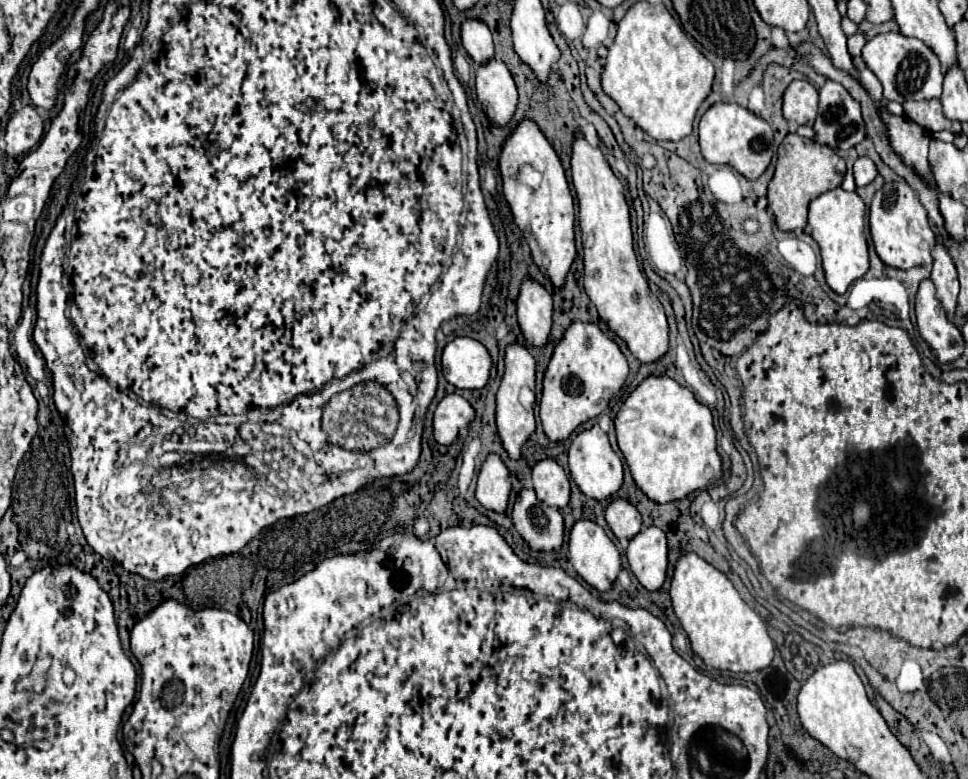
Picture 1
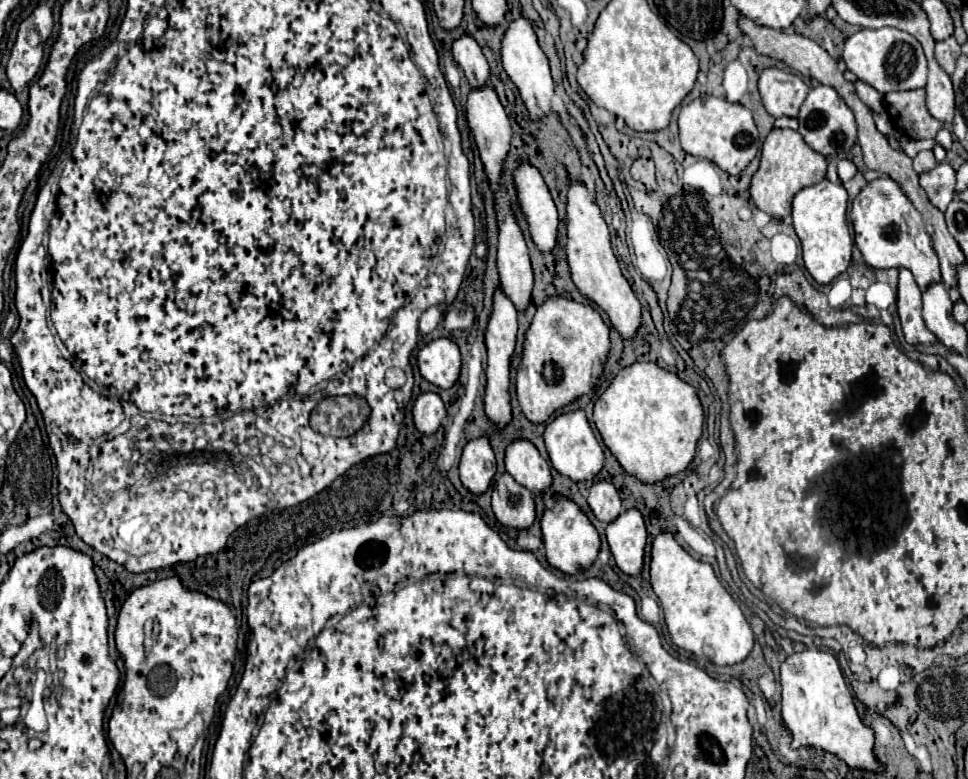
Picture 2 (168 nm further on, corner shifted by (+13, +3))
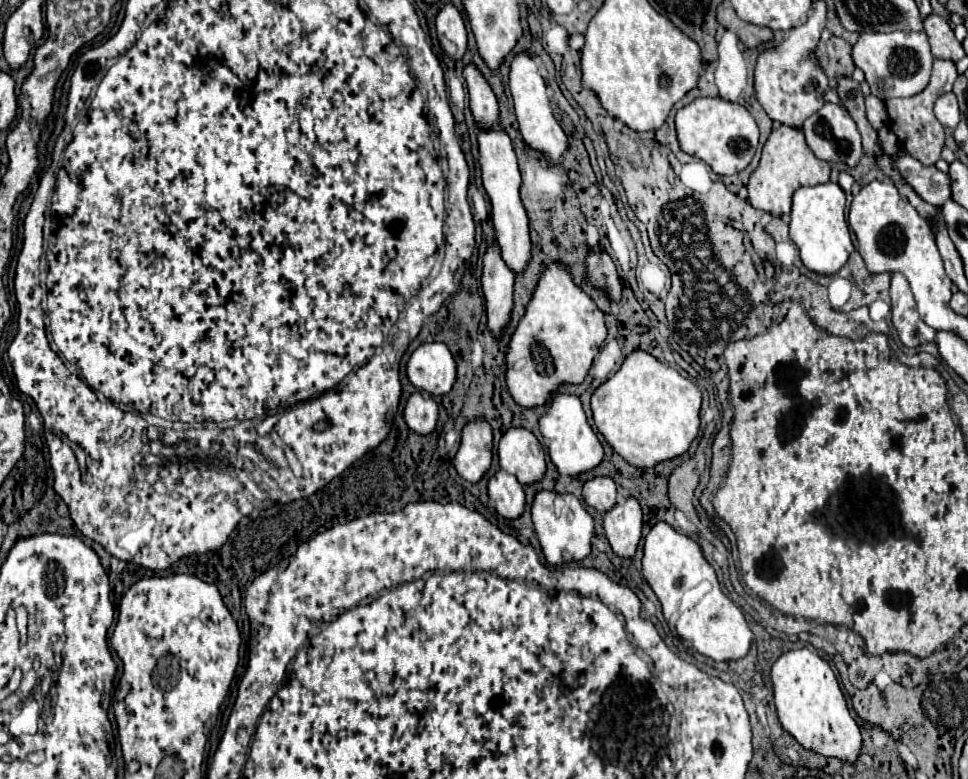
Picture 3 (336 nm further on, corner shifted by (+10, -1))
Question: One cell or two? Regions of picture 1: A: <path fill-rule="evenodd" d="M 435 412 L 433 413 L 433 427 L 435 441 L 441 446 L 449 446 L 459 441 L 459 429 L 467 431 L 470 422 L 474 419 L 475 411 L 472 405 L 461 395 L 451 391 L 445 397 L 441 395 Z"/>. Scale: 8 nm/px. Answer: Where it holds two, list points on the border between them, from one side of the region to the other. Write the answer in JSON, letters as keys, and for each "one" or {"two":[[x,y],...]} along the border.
{"A":"one"}

